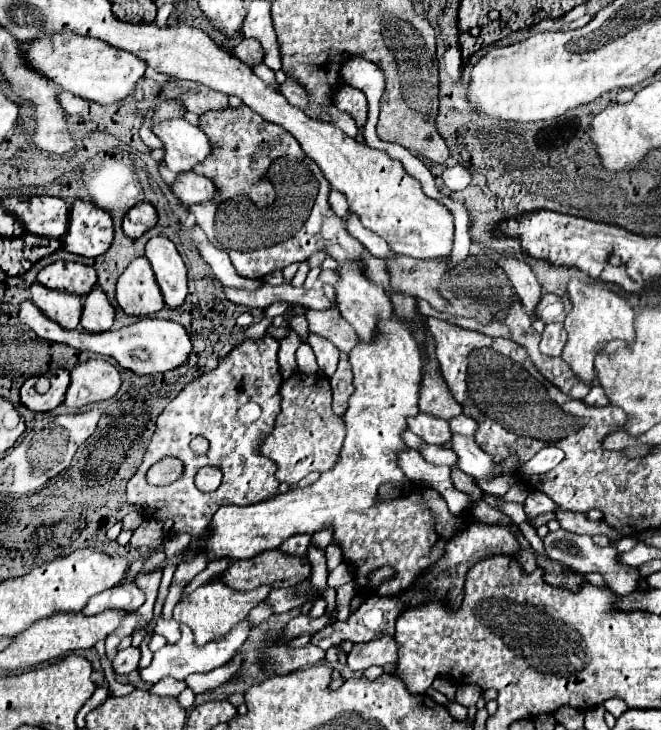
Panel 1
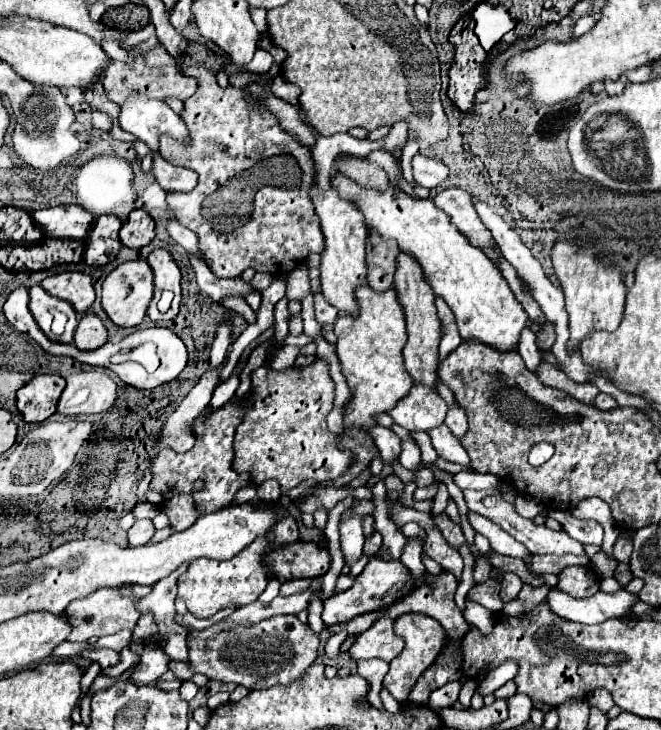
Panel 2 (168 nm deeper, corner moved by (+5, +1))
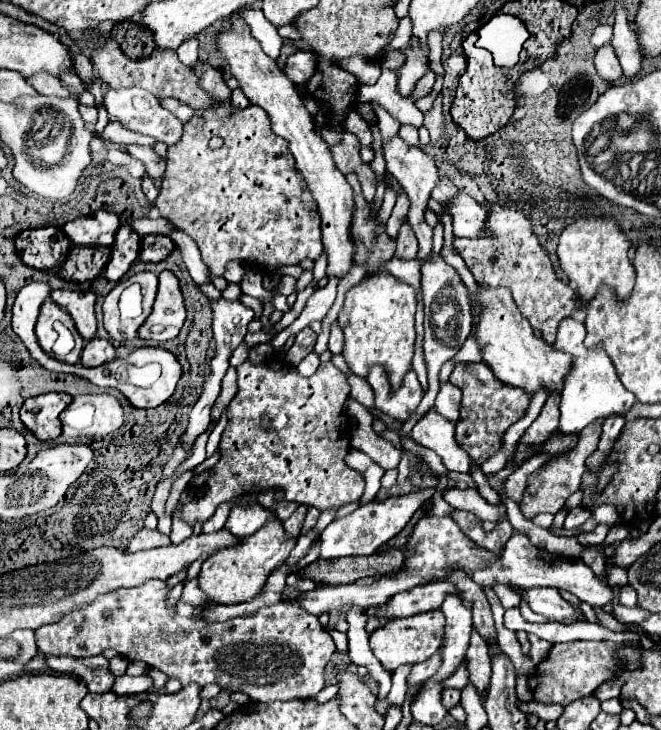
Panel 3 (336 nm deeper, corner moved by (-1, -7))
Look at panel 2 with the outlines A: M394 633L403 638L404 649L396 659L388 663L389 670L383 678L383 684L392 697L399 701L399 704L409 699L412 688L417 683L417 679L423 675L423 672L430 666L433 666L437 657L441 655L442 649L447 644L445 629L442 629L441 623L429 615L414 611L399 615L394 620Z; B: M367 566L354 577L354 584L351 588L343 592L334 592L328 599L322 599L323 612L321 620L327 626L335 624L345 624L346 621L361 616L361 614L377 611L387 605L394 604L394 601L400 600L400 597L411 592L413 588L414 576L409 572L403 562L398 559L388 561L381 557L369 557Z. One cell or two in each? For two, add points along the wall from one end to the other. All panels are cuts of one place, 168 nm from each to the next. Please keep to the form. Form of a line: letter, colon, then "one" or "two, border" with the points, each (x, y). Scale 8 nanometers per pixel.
A: one
B: one

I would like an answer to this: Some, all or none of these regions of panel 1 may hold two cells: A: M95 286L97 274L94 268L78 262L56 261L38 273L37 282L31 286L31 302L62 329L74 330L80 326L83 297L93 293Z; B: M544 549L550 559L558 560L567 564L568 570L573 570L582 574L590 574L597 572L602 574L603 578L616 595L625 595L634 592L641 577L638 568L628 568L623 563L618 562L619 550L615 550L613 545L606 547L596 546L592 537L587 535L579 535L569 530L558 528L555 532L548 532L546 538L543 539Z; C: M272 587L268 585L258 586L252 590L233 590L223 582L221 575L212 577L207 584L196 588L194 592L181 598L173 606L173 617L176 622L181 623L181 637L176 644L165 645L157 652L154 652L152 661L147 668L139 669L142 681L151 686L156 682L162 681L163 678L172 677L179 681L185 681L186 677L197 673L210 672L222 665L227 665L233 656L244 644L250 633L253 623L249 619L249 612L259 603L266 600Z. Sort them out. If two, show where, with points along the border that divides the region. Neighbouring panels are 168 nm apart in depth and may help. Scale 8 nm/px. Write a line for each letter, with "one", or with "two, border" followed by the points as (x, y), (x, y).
A: two, border (37, 280), (49, 289), (58, 289), (61, 292), (69, 292), (82, 297)
B: one
C: two, border (248, 617), (242, 618), (226, 633), (202, 645), (193, 640), (191, 630), (181, 623)

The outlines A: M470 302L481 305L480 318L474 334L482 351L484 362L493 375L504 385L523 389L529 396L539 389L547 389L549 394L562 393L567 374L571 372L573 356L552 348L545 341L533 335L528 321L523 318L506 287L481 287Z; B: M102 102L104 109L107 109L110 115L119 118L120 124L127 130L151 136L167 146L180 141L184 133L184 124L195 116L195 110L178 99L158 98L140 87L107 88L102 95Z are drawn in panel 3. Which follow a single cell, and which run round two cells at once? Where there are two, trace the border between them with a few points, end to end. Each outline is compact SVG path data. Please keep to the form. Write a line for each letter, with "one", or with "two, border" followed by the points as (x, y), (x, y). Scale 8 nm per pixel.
A: one
B: two, border (158, 98), (158, 102), (183, 124)

